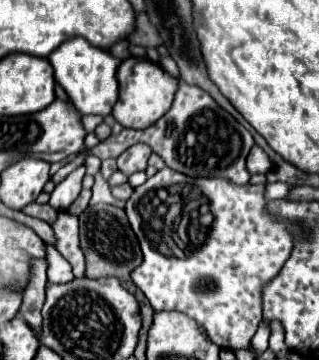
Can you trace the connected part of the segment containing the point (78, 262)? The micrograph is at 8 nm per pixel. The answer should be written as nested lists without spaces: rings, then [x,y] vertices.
[[[58,212],[58,220],[52,224],[56,234],[56,248],[58,252],[72,264],[74,276],[82,278],[86,272],[84,264],[84,252],[80,250],[80,238],[78,238],[78,218],[70,216],[68,212]]]

